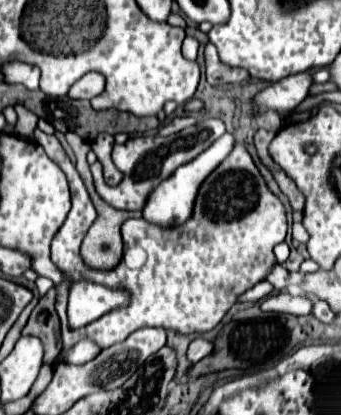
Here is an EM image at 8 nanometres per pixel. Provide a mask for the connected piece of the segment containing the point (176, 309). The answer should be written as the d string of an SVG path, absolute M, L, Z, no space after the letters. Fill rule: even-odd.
M35 130L35 140L65 172L73 202L71 214L51 242L51 260L69 276L87 276L93 282L111 288L125 286L131 292L131 304L127 308L113 310L111 314L73 330L69 328L67 317L69 282L60 284L57 288L57 314L61 322L63 348L73 346L85 336L97 342L97 346L109 348L117 342L123 342L131 332L143 326L171 328L181 334L209 332L235 304L235 298L253 288L257 282L265 280L267 272L273 268L273 246L285 240L287 212L281 200L265 184L257 166L249 164L249 154L243 144L235 144L233 152L205 178L195 198L193 214L187 222L169 228L151 224L145 218L123 222L121 236L125 250L133 246L143 248L147 252L143 266L133 270L121 260L117 268L95 270L87 266L79 254L81 242L95 220L95 208L85 184L55 136Z

